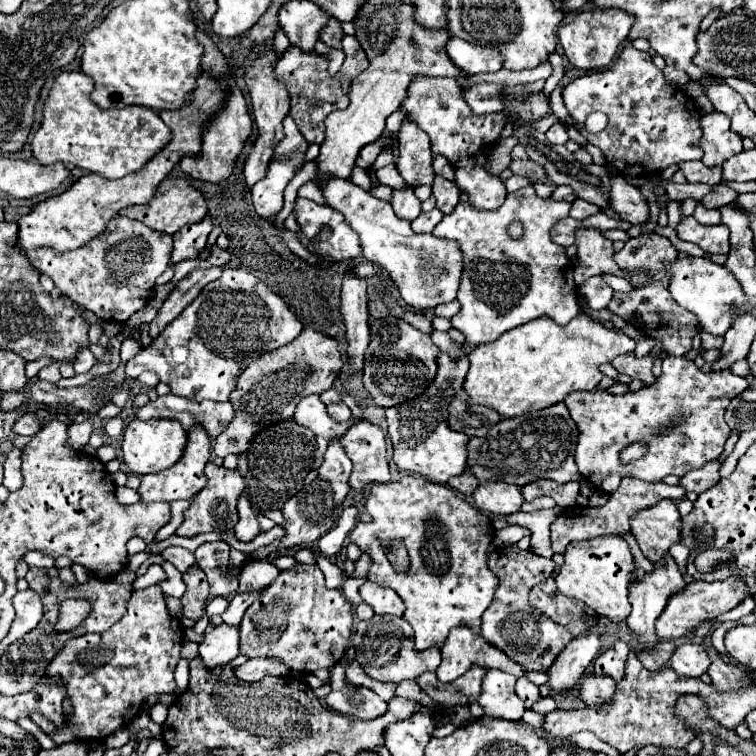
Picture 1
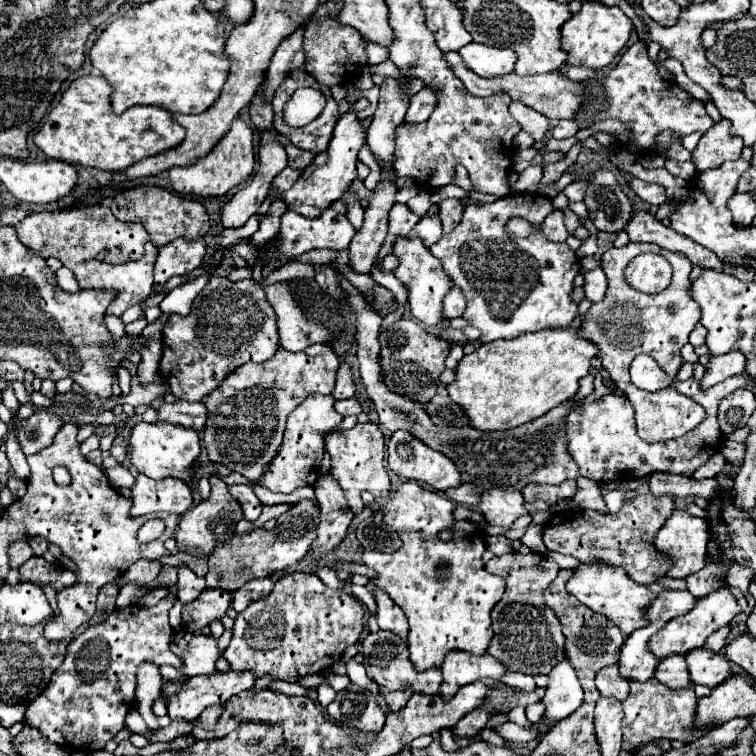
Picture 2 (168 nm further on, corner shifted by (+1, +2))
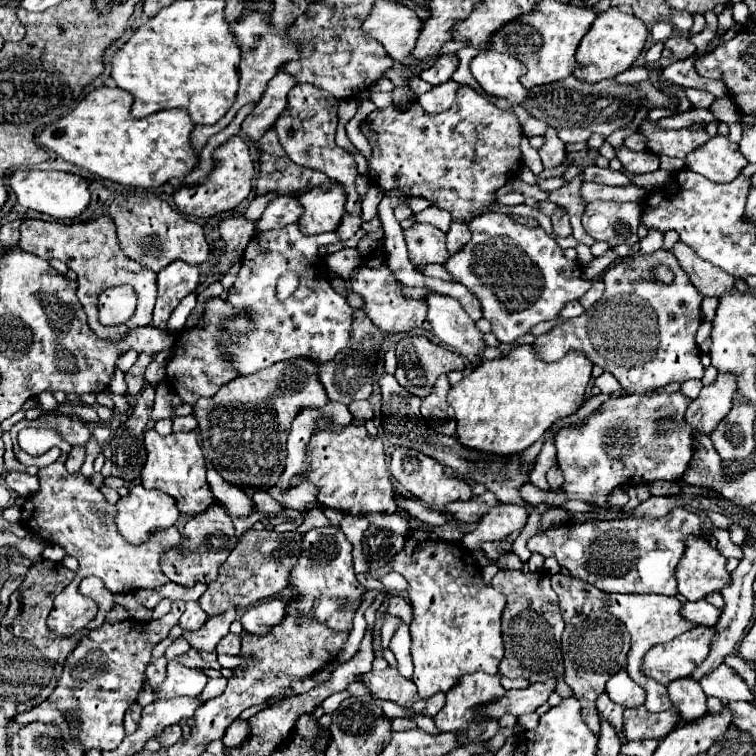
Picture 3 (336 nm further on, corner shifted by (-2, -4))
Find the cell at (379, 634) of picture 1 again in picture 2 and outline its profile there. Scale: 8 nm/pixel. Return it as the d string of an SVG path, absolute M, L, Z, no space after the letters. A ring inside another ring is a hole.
M390 631L370 633L364 639L364 643L360 645L360 651L364 653L364 667L368 671L368 677L372 681L376 681L380 687L388 687L392 691L410 689L410 691L422 693L422 695L438 695L440 693L440 685L442 685L440 669L428 669L424 673L418 673L408 659L408 645L394 633L390 633Z

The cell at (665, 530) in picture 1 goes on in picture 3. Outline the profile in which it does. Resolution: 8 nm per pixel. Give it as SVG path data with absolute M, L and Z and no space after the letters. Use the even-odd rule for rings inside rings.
M689 535L683 559L677 565L679 593L689 601L699 601L711 591L721 591L731 581L725 565L727 559L709 545L705 535Z

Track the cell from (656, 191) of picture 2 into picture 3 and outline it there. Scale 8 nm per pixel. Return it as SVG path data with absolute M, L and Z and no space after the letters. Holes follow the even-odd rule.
M589 165L589 167L583 169L583 181L593 181L593 183L599 183L599 185L609 185L609 187L631 185L627 175L623 175L619 171L613 171L613 169L597 167L597 165Z

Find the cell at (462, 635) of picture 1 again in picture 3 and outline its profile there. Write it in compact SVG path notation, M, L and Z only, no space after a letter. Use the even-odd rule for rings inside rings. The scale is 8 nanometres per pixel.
M467 673L459 679L459 683L447 691L447 701L445 701L445 707L433 717L439 733L445 733L445 731L465 731L467 737L465 737L465 743L481 743L492 738L494 735L487 731L488 721L475 721L475 707L481 705L481 703L489 703L489 699L497 699L501 695L505 695L505 689L503 685L499 683L501 675L485 675L485 673Z

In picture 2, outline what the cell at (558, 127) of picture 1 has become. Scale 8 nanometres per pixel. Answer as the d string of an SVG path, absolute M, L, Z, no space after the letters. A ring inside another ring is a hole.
M558 121L558 125L552 129L552 137L554 139L566 139L578 133L578 123L576 121Z

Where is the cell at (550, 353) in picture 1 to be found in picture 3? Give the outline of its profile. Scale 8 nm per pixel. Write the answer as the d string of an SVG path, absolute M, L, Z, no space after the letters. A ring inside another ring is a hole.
M515 345L507 355L481 361L471 375L451 385L449 405L457 417L457 439L477 451L513 455L531 443L559 419L577 411L591 379L593 363L581 351L569 351L563 359L547 363L539 359L533 345Z

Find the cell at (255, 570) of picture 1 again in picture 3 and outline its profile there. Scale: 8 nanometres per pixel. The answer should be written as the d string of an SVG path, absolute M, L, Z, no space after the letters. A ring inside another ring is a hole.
M265 599L251 605L241 617L241 625L247 633L265 633L285 617L285 601Z

